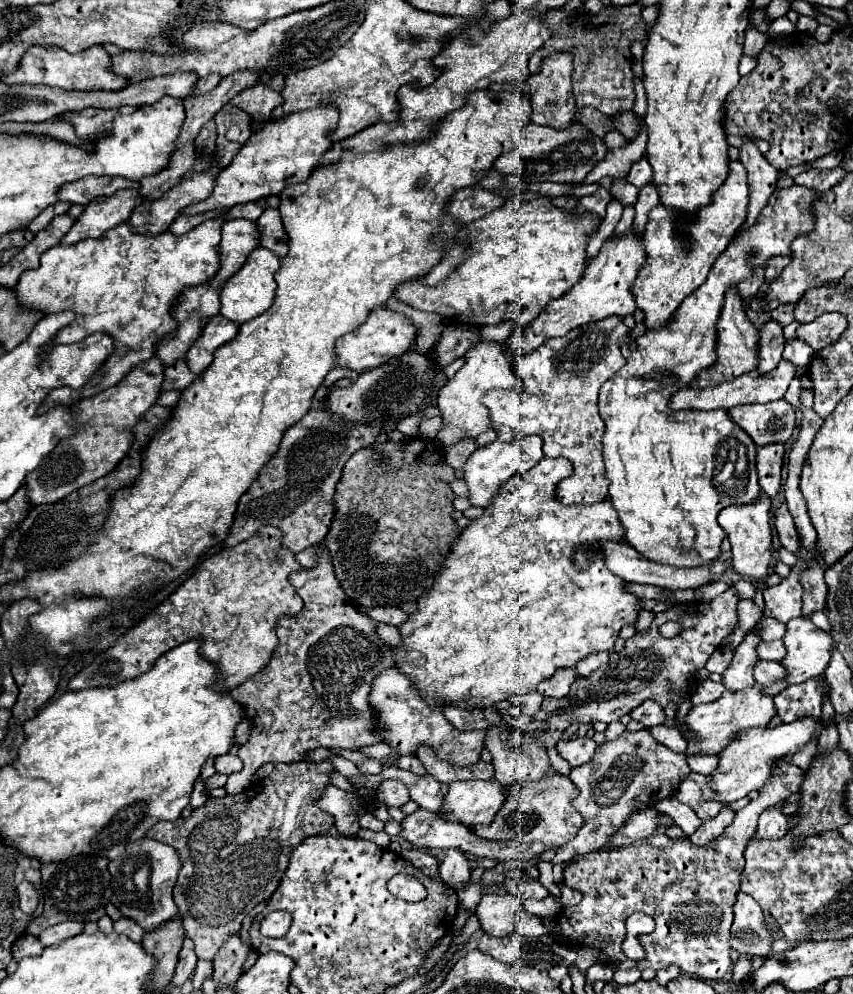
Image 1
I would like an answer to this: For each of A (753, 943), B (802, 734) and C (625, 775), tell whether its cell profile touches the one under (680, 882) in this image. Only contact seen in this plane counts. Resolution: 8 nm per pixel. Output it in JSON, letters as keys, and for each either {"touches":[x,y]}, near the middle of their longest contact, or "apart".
{"A":{"touches":[733,920]},"B":{"touches":[783,757]},"C":{"touches":[583,854]}}

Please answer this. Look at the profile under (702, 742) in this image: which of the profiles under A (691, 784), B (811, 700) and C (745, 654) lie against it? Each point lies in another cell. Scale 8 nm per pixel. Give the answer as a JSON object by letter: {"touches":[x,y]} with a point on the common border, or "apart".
{"A":"apart","B":{"touches":[774,706]},"C":{"touches":[738,690]}}

